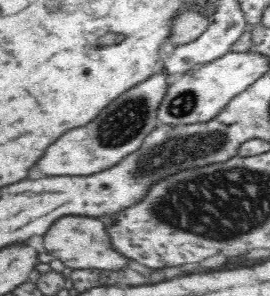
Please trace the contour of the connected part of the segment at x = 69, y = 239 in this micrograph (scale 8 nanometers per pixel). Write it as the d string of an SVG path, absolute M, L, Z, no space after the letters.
M67 215L57 219L44 233L44 246L46 251L55 259L60 259L66 267L76 269L121 269L125 267L125 259L111 251L111 245L105 237L105 225L99 219Z

